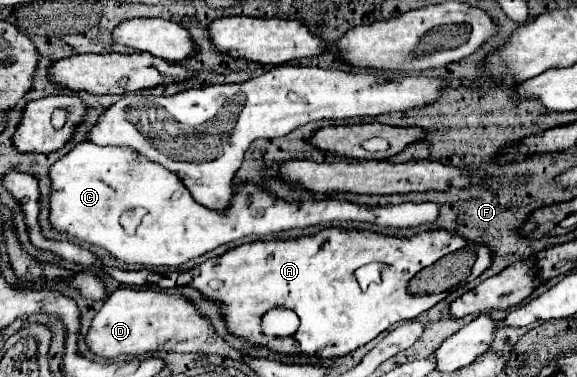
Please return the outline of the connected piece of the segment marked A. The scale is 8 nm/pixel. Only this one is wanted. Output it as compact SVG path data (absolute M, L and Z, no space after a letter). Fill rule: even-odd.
M324 229L310 237L300 239L288 239L288 241L254 241L248 245L240 245L236 249L226 251L224 255L216 259L208 259L202 265L194 267L194 287L204 293L204 297L212 303L220 303L222 319L226 323L226 329L242 339L244 343L252 341L264 341L258 329L258 321L262 313L274 305L286 305L296 309L300 317L300 329L296 337L300 339L300 347L304 349L304 355L314 355L320 359L336 359L352 353L354 349L366 345L374 337L378 337L388 327L404 321L414 319L422 311L434 307L438 301L446 297L446 293L440 295L408 295L408 281L424 267L432 265L440 257L458 251L466 247L466 239L458 235L450 235L446 231L424 231L414 235L412 239L398 239L398 237L386 237L376 235L368 231L342 231L342 229ZM368 263L386 263L388 269L382 273L382 301L370 301L364 291L360 291L358 283L354 281L354 271Z

